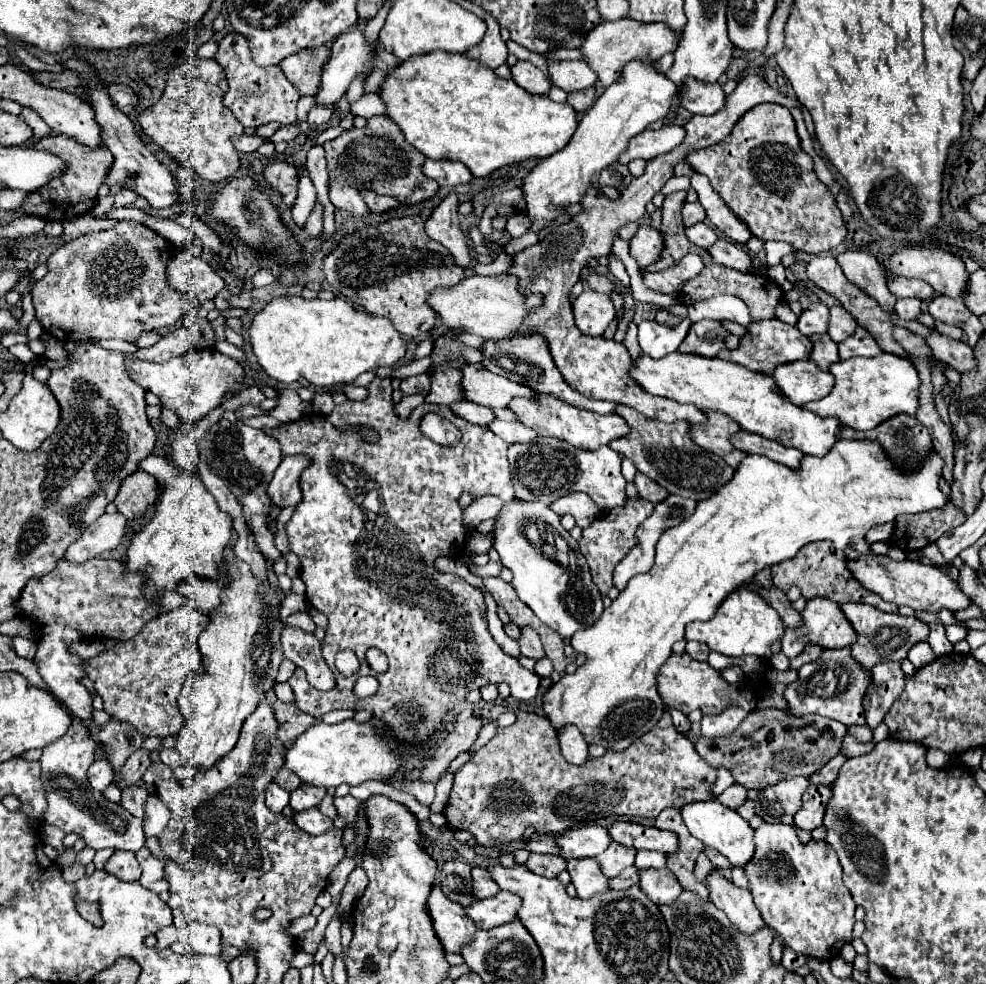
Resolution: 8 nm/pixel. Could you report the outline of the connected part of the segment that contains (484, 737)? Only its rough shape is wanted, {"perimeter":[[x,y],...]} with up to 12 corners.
{"perimeter":[[491,719],[483,725],[479,741],[469,749],[475,753],[499,731],[497,721]]}

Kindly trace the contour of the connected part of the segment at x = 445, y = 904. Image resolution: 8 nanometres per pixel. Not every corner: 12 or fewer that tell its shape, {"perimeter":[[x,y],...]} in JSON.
{"perimeter":[[437,883],[429,895],[439,941],[461,953],[479,931]]}

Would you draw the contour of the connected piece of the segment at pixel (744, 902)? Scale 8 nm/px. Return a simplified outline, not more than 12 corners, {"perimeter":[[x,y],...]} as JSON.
{"perimeter":[[709,873],[711,901],[751,937],[765,927],[749,889]]}

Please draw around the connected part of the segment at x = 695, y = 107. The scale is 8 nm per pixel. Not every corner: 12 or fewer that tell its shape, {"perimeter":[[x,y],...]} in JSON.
{"perimeter":[[687,81],[681,107],[715,115],[725,105],[719,83]]}

